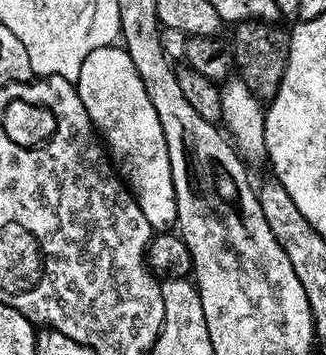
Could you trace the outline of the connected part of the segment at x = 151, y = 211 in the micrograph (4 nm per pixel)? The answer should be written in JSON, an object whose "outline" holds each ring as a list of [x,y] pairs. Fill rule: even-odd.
{"outline":[[[113,44],[92,51],[92,55],[84,59],[84,67],[80,67],[80,79],[76,86],[80,100],[87,108],[91,122],[100,134],[114,168],[138,201],[140,211],[144,211],[144,219],[148,219],[151,230],[169,230],[177,222],[178,212],[176,191],[172,183],[172,167],[168,163],[168,143],[164,143],[164,127],[160,127],[156,107],[152,107],[152,99],[148,99],[148,91],[144,89],[144,83],[125,48]]]}

